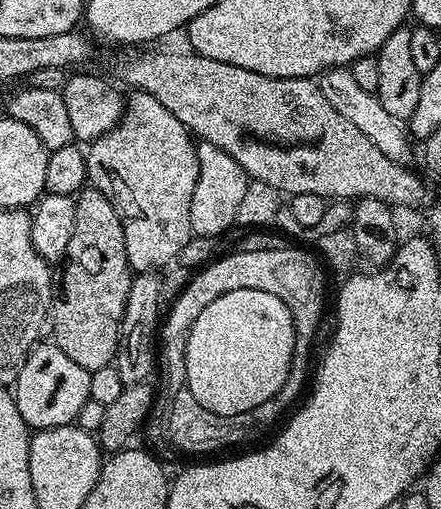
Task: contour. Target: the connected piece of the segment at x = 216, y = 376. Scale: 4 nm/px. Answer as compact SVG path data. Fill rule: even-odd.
M256 288L221 294L221 298L209 302L209 306L197 314L197 322L193 322L189 330L189 342L185 350L186 391L191 392L201 406L214 414L239 415L251 412L261 402L273 398L281 386L285 386L294 353L293 318L281 298L273 298L273 294Z

